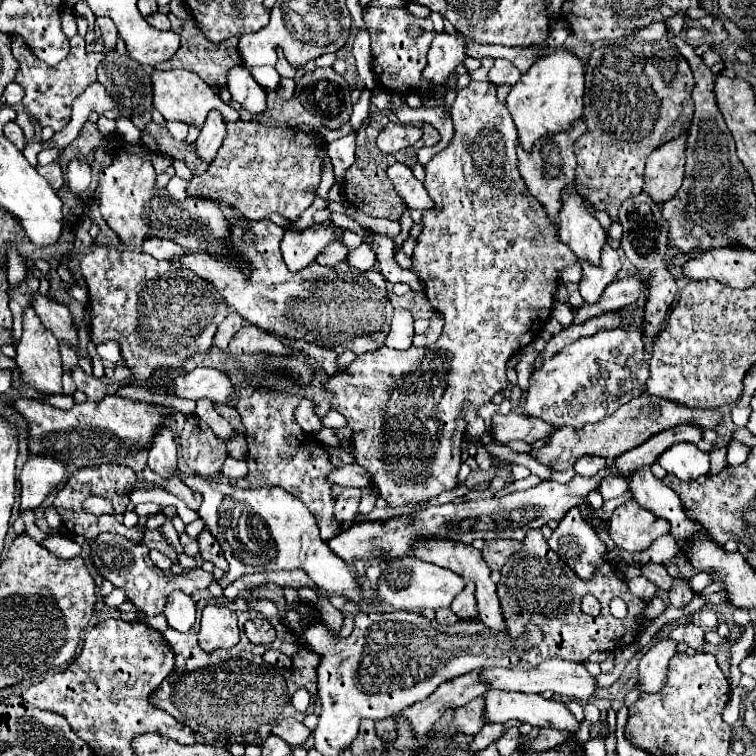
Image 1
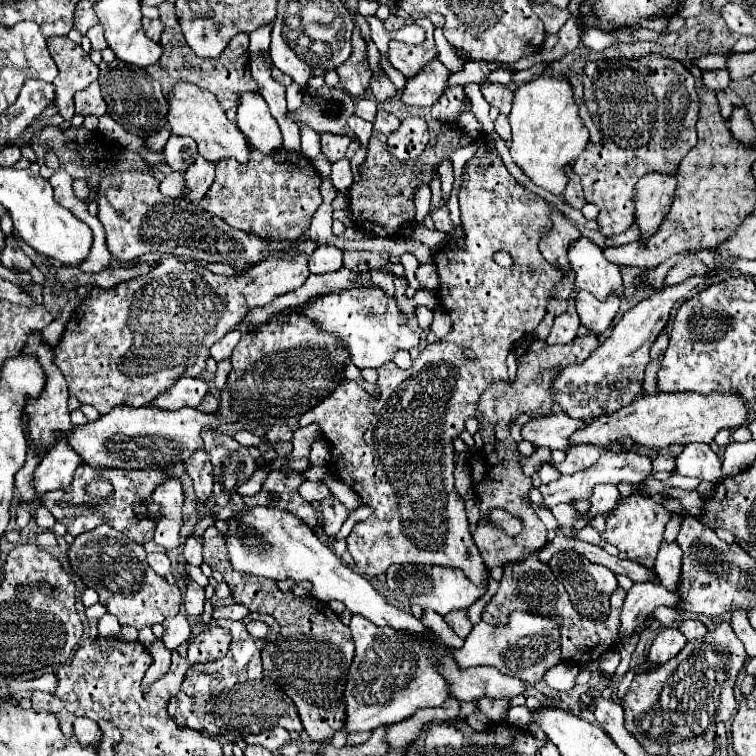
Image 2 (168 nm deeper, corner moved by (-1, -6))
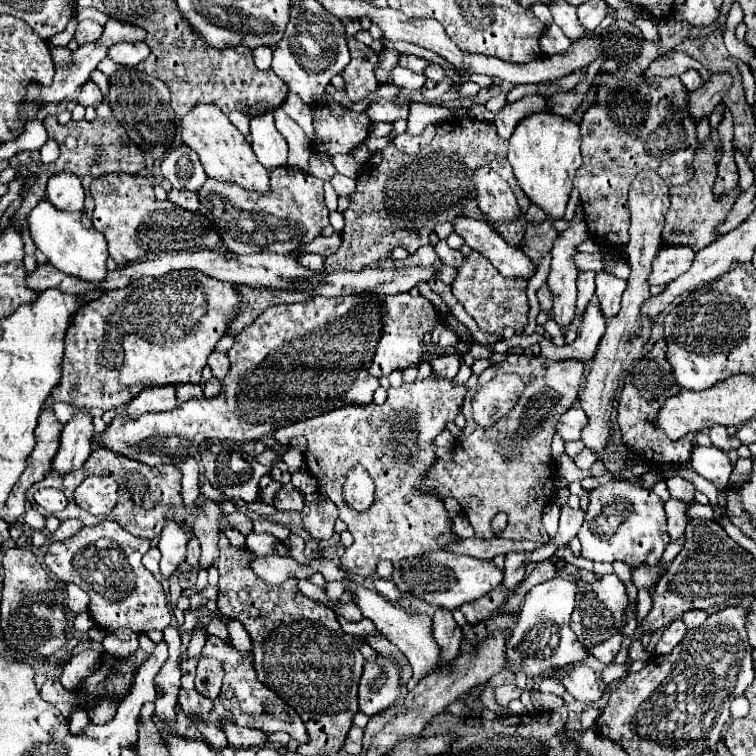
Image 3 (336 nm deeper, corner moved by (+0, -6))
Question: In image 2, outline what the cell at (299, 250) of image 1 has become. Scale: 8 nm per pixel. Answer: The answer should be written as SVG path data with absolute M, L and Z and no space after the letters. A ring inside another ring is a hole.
M167 256L153 272L127 280L127 284L119 284L119 288L93 288L73 310L71 320L65 324L61 342L53 348L55 366L65 376L69 394L81 404L95 406L101 414L107 414L119 404L133 408L147 406L155 396L175 384L177 378L201 376L209 358L209 348L215 342L231 332L249 310L265 306L273 298L299 288L307 276L307 256L265 258L243 276L219 276L199 266L197 260Z

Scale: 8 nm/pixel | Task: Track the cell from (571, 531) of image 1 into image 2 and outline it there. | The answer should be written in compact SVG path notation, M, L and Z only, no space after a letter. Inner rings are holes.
M571 550L553 554L553 558L549 560L549 566L555 572L555 576L559 578L559 582L565 586L565 590L569 592L573 608L583 618L593 620L593 622L603 622L609 616L609 598L617 588L617 578L609 568L593 564L587 558L579 556L577 552L571 552Z

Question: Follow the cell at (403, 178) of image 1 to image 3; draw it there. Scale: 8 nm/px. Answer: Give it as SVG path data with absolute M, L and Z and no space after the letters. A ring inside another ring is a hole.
M462 218L452 222L454 232L464 238L464 242L472 248L484 254L504 276L526 276L530 278L534 274L534 264L520 252L520 248L510 246L502 236L492 230L488 222L474 220L474 218Z

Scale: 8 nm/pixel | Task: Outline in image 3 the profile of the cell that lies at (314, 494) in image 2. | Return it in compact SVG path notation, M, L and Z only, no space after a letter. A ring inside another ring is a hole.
M284 484L278 496L274 498L274 506L278 510L302 510L304 504L304 494L294 486L294 484Z

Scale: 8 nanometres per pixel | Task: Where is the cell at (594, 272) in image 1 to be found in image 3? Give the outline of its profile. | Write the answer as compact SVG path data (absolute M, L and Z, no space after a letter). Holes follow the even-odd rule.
M596 298L590 300L582 324L578 326L578 336L572 344L566 344L564 348L552 348L550 340L546 338L544 342L540 340L542 346L542 356L550 358L550 360L562 360L562 358L572 358L572 360L580 360L580 362L588 362L596 348L600 338L604 336L606 330L606 316L602 316L599 301Z

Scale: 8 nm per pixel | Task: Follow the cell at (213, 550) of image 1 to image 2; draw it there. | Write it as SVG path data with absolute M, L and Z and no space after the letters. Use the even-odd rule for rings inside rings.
M211 526L203 534L203 558L219 570L231 588L231 596L237 604L247 606L257 614L271 614L281 626L279 640L267 642L263 648L263 674L275 684L281 684L285 694L295 702L305 732L313 742L329 742L333 734L343 728L345 714L345 680L355 656L353 638L347 626L341 624L337 614L325 604L309 596L295 596L293 592L281 592L275 580L261 576L247 576L231 568L223 534Z

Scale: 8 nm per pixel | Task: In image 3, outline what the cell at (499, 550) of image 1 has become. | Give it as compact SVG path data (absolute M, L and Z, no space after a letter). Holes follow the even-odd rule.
M528 352L510 354L504 362L486 368L480 374L478 382L482 386L482 382L490 382L494 376L504 372L516 372L518 376L522 376L522 382L526 384L518 404L494 426L482 428L480 424L474 424L470 406L476 388L468 390L464 398L466 402L462 406L462 414L466 416L468 424L460 436L458 446L454 446L454 464L436 460L436 466L430 470L424 486L438 490L442 498L454 496L460 502L478 538L494 538L496 534L492 532L490 522L498 512L504 512L508 516L508 526L500 534L502 538L546 542L550 540L550 536L544 532L540 518L542 508L554 496L554 460L550 456L550 440L554 436L554 426L558 418L578 398L580 380L584 376L584 364L574 360L552 362L544 356L534 356Z

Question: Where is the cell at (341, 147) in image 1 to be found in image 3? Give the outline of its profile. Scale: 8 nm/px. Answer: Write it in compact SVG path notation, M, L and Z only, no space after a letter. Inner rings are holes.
M334 174L334 178L330 182L332 182L332 186L334 186L334 190L336 190L338 196L352 194L354 192L354 186L356 186L356 182L352 178L346 178L342 174Z

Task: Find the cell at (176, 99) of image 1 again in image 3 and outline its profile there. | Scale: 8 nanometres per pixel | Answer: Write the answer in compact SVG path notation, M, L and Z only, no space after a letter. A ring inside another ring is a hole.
M196 104L194 110L190 110L182 118L180 128L182 128L182 142L198 152L208 178L230 180L246 190L256 190L256 192L270 190L268 170L262 168L262 164L256 160L252 152L250 142L238 132L236 126L230 124L228 116L216 104Z

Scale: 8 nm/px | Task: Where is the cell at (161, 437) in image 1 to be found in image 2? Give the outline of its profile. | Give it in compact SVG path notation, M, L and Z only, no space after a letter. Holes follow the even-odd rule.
M169 478L165 484L161 484L153 492L153 502L159 504L159 518L157 518L157 530L155 530L155 542L163 546L167 552L177 548L181 544L181 524L183 524L183 488L177 478Z

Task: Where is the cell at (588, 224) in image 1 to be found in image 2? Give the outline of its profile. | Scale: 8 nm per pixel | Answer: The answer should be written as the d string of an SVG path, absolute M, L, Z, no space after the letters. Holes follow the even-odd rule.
M581 238L569 248L571 270L575 270L575 286L579 290L591 292L597 300L607 300L609 296L623 296L623 280L619 268L607 262L603 250L587 240Z

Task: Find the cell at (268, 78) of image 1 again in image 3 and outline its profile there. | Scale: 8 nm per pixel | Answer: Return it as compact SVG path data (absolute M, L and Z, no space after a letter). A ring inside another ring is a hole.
M268 46L252 48L252 60L254 60L254 66L256 68L268 70L270 68L270 60L272 60L272 50Z

